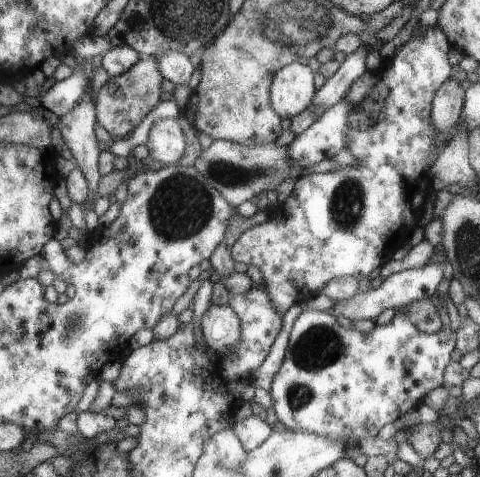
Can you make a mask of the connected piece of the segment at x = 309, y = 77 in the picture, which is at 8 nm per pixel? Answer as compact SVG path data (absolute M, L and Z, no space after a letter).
M298 61L287 64L275 72L272 84L274 112L283 119L298 116L316 98L314 72L310 66L302 66Z

